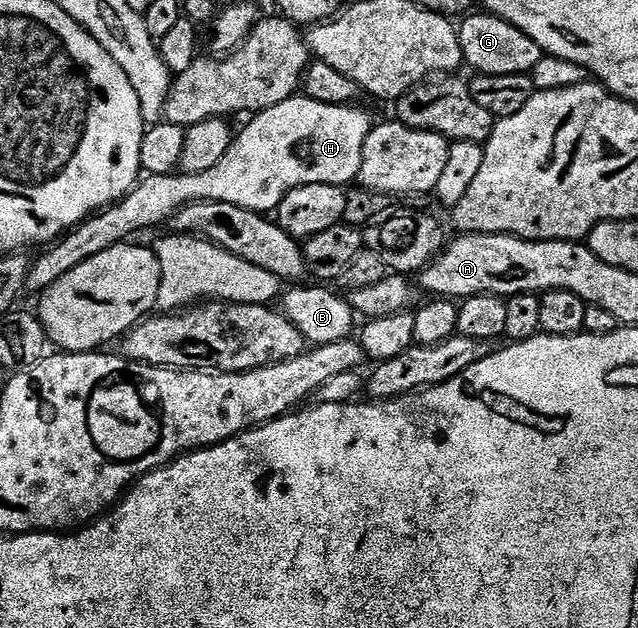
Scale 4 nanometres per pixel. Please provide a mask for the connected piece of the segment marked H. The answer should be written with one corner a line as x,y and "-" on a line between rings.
294,96
271,108
254,113
248,119
250,122
234,137
231,148
227,148
223,160
219,160
215,168
207,168
207,172
198,174
174,172
142,177
120,202
108,207
104,212
86,218
81,225
72,227
48,248
42,249
40,251
42,254
38,258
34,257
29,267
28,289
37,290
36,292
48,290
51,284
55,284
55,280
71,272
71,268
83,264
83,260
91,260
91,256
99,256
99,252
107,248
122,245
126,240
132,239
129,238
132,234
155,225
160,218
170,219
182,207
189,206
193,202
222,202
235,204
244,210
273,212
283,200
283,196
287,196
287,192
300,186
331,184
348,187
356,183
357,173
363,164
363,144
371,129
371,121
369,122
368,116
359,107
357,104
332,106
304,96

